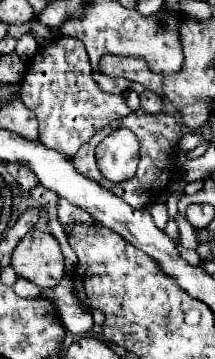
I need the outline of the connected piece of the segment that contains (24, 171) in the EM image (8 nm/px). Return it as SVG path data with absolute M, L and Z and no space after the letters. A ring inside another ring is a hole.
M27 167L19 169L19 179L17 181L21 185L21 191L25 191L25 193L31 193L31 189L35 189L39 185L39 181L33 175L33 171L29 171Z

